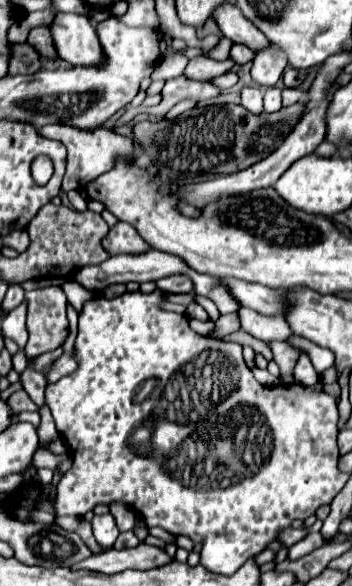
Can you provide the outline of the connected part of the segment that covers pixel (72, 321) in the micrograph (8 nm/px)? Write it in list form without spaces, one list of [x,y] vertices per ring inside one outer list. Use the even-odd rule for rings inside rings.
[[[70,303],[67,304],[67,318],[69,321],[69,335],[62,346],[63,355],[52,364],[47,377],[49,383],[57,382],[62,377],[73,373],[78,366],[73,355],[73,347],[77,336],[78,314]]]

